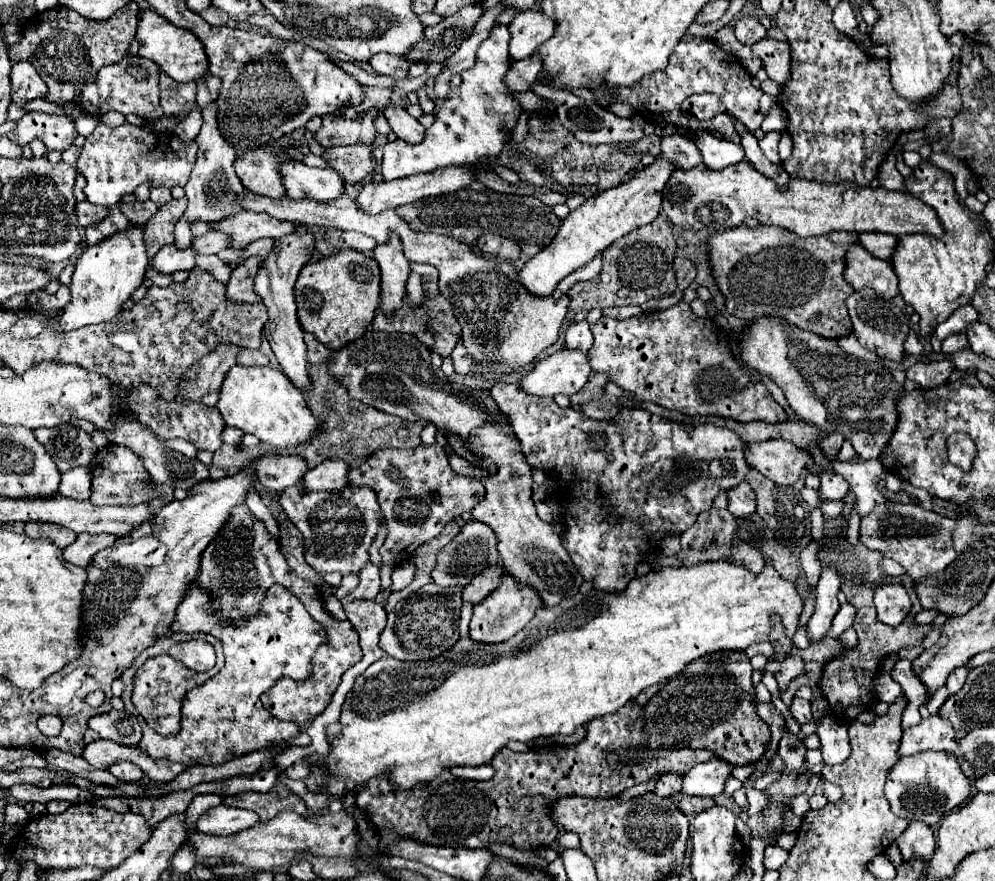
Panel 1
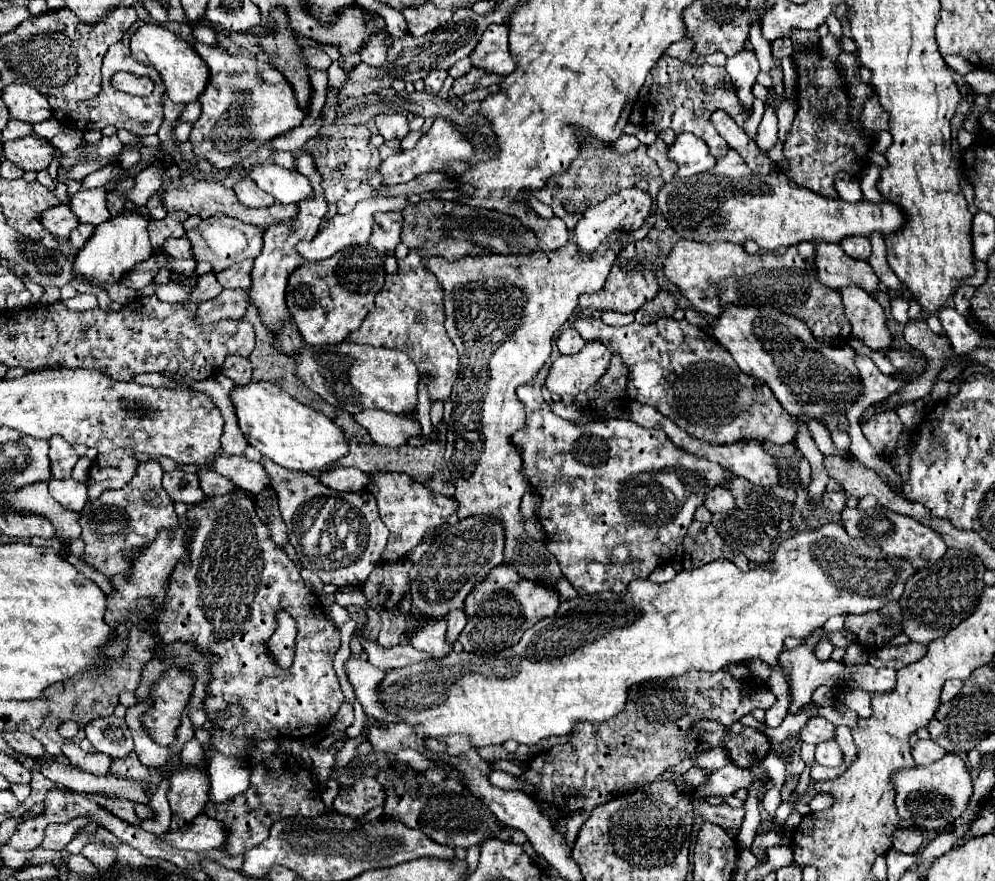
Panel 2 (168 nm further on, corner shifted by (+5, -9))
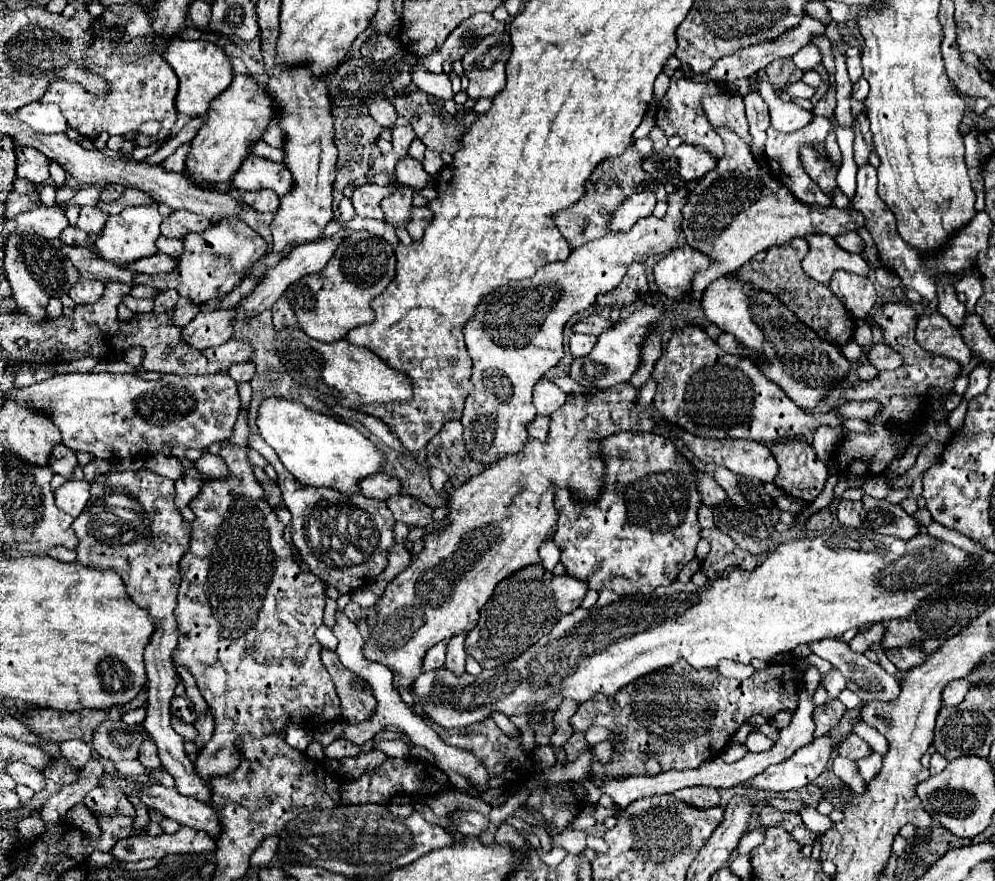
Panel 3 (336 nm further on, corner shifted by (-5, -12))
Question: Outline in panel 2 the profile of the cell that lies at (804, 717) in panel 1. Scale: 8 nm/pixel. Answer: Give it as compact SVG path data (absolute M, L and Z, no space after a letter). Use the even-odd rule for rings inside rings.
M813 718L809 724L799 732L801 740L807 744L821 744L827 740L835 740L835 726L825 718Z

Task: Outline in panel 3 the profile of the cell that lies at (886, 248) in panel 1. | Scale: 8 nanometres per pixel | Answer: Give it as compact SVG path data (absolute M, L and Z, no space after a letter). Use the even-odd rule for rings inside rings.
M845 233L845 235L839 235L839 237L835 237L835 241L837 241L837 245L839 247L843 247L845 251L849 251L849 253L863 253L863 249L865 249L865 245L863 245L863 239L859 237L859 233Z

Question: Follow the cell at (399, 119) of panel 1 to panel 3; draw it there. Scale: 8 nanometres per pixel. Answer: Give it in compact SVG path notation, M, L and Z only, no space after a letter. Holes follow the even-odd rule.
M375 97L375 99L369 103L369 113L371 113L371 117L373 117L379 125L389 127L389 129L395 127L397 111L395 111L395 107L393 107L391 103L383 101L381 97Z

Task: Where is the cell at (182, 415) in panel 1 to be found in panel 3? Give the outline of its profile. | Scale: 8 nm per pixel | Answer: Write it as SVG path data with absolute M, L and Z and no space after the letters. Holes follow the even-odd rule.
M67 373L33 383L23 389L9 391L7 399L39 411L53 419L59 427L63 443L75 453L85 451L99 459L121 457L151 457L157 453L183 459L187 449L209 449L217 441L225 441L233 435L233 425L239 417L237 383L227 375L167 375L159 381L145 381L135 375L115 373Z

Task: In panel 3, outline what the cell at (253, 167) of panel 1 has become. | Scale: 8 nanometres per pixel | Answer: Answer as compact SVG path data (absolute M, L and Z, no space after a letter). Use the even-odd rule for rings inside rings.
M259 189L259 191L249 191L241 195L241 201L253 207L259 213L275 213L279 209L279 195L269 191L269 189Z

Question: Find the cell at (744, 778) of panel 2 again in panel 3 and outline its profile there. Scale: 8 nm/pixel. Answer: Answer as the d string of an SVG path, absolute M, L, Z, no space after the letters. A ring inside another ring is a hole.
M831 737L813 739L793 757L789 757L789 761L771 765L757 777L749 779L747 787L765 793L783 793L809 785L815 777L819 777L825 771L833 751L833 743L835 741Z

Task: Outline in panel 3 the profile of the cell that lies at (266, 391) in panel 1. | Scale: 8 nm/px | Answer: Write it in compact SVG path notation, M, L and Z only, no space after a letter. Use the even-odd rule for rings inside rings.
M267 397L259 405L257 413L257 429L261 437L277 451L287 471L291 471L303 485L333 487L341 493L357 493L359 479L383 469L383 451L377 449L355 427L337 421L331 415L313 411L299 401L281 397Z

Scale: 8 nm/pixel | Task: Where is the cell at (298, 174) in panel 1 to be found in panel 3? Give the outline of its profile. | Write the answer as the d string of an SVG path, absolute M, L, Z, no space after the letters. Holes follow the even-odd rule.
M247 155L241 169L233 175L233 185L243 191L257 191L257 189L271 189L279 197L293 189L293 177L289 169L281 163Z

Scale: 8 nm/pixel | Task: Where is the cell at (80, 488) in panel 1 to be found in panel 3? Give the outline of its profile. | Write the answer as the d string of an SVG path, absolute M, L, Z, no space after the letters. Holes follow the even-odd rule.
M69 479L55 491L55 503L71 517L77 517L89 501L89 489L91 489L89 481Z

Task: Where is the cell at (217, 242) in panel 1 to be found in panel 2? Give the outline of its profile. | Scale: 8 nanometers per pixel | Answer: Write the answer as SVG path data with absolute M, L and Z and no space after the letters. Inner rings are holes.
M187 236L167 238L163 244L163 250L173 258L191 258L191 244L187 242Z

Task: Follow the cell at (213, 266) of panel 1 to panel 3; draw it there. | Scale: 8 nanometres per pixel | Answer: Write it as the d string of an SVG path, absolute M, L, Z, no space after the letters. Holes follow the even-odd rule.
M155 253L151 257L143 257L141 261L135 261L131 265L127 265L131 271L137 273L147 273L147 275L161 275L161 273L171 273L173 265L177 265L177 261L165 253Z

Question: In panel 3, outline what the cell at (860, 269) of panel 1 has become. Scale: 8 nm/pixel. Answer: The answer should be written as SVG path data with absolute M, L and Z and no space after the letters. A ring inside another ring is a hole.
M809 235L807 241L809 241L809 253L803 259L803 271L809 273L809 277L813 277L817 283L827 285L833 273L839 269L863 277L869 275L869 263L861 255L853 255L841 249L835 243L835 239Z

